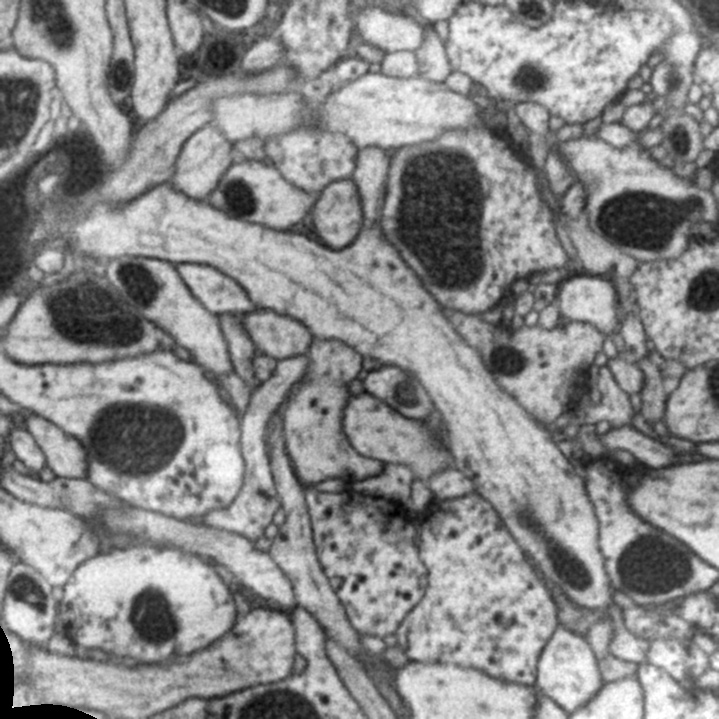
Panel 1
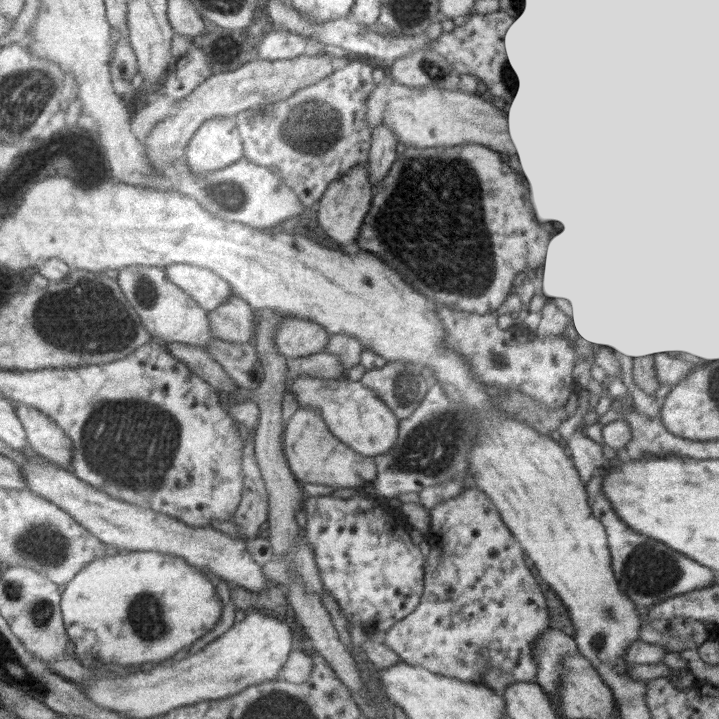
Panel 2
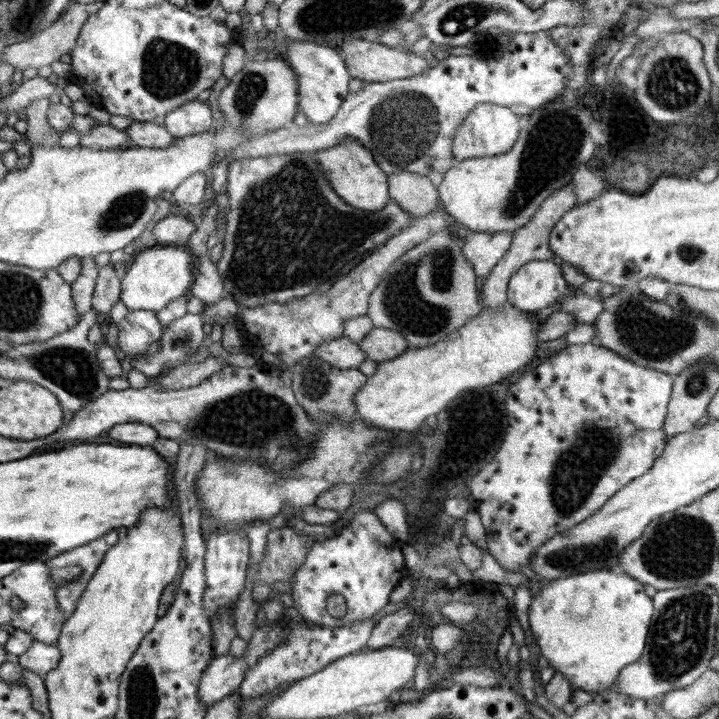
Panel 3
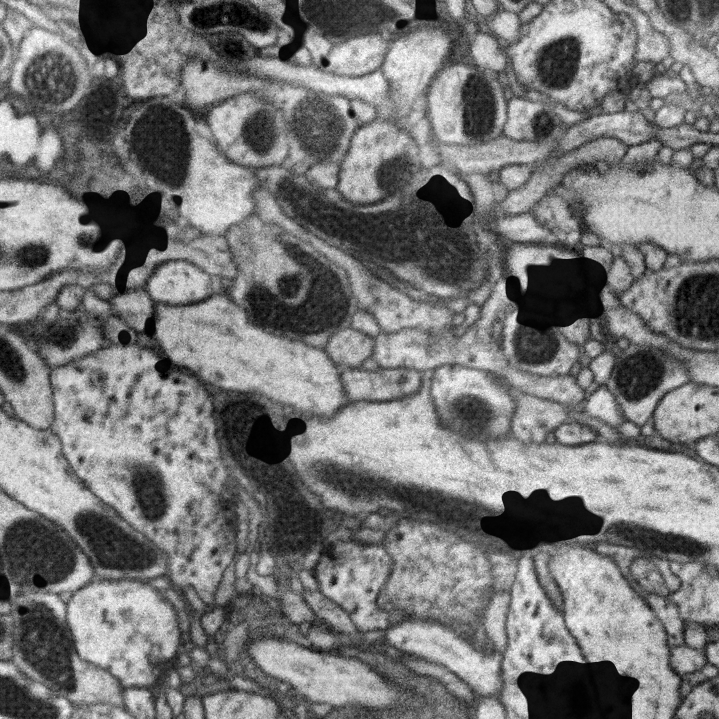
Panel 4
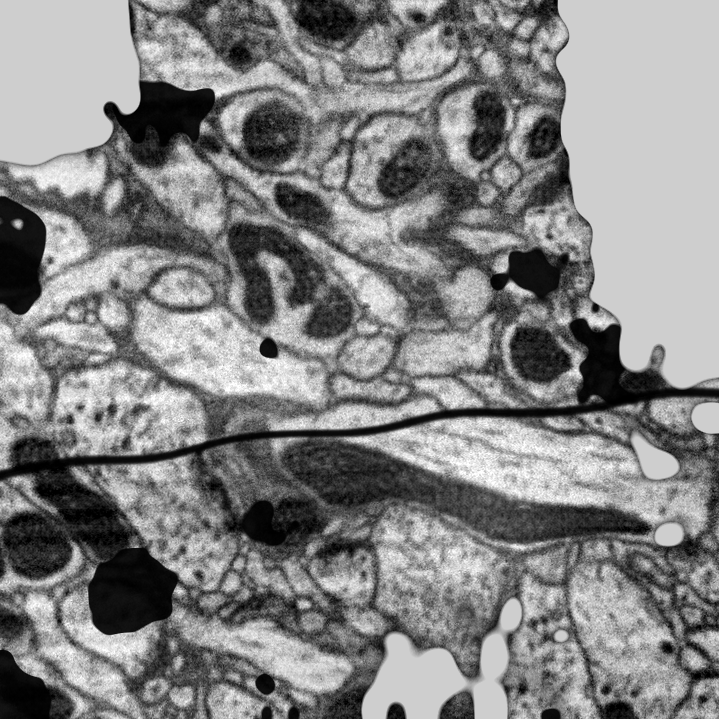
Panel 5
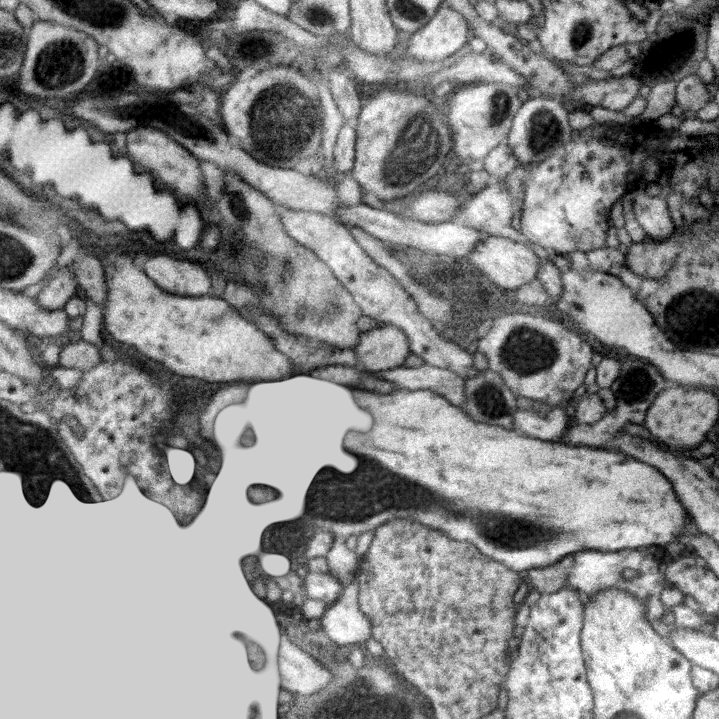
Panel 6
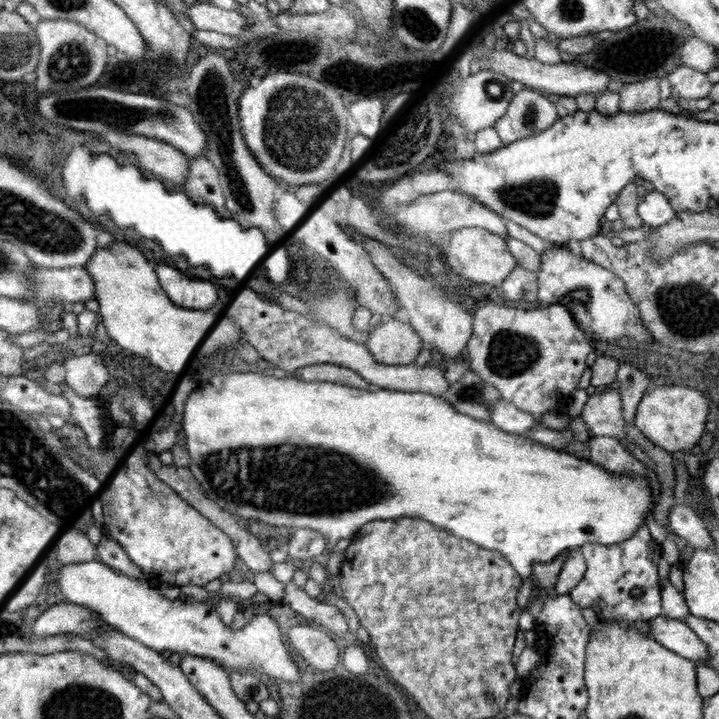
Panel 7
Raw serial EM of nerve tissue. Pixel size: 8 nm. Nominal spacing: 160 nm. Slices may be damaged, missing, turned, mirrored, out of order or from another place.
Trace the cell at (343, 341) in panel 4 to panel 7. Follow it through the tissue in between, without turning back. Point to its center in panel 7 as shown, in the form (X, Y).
(394, 343)

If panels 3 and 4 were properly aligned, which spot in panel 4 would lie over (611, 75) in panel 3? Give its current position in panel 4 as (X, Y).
(107, 75)

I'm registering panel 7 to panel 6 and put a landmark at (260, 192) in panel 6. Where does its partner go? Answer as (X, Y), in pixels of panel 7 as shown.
(270, 201)

